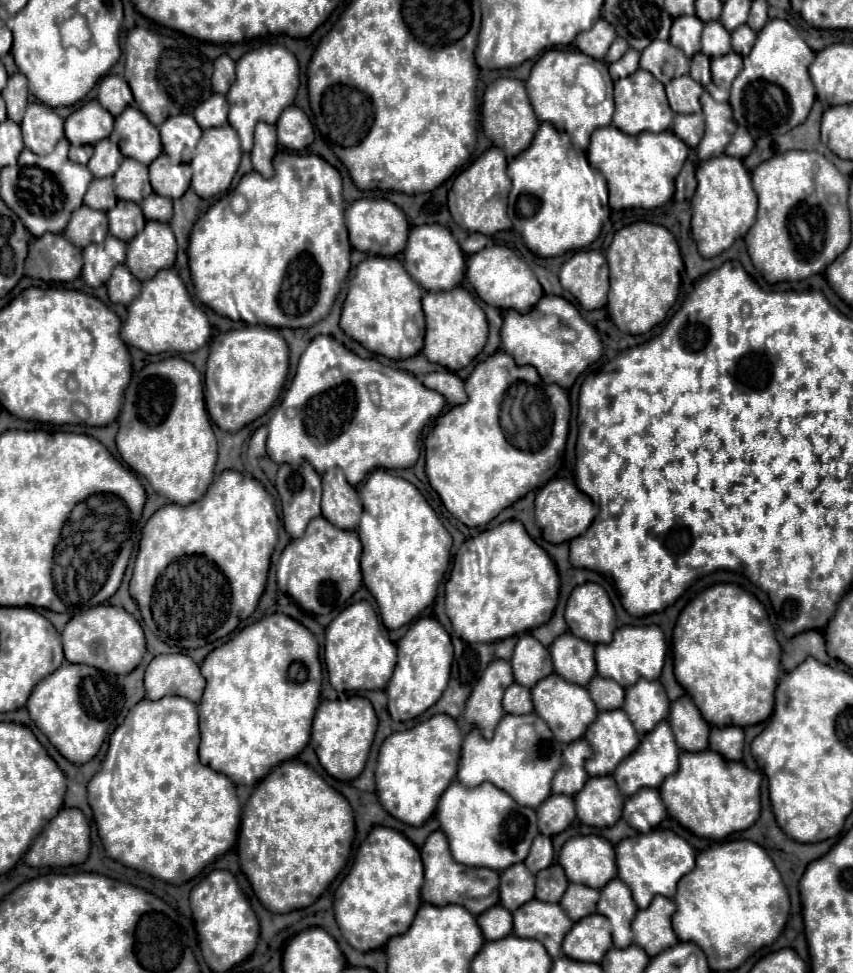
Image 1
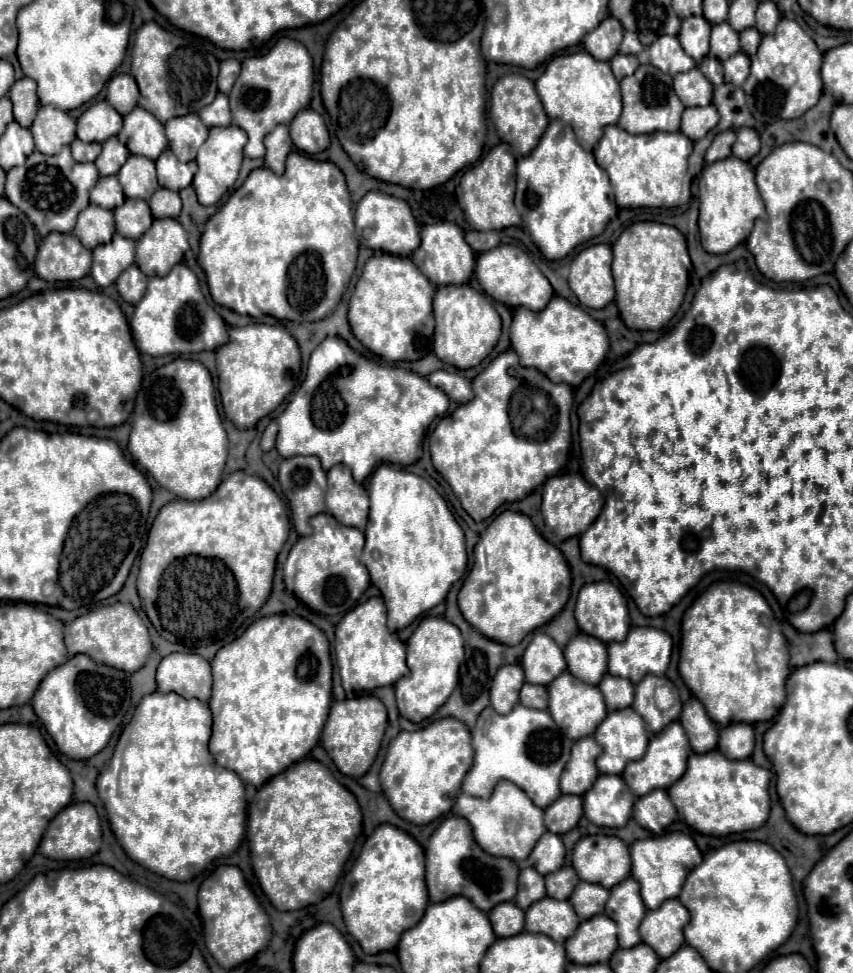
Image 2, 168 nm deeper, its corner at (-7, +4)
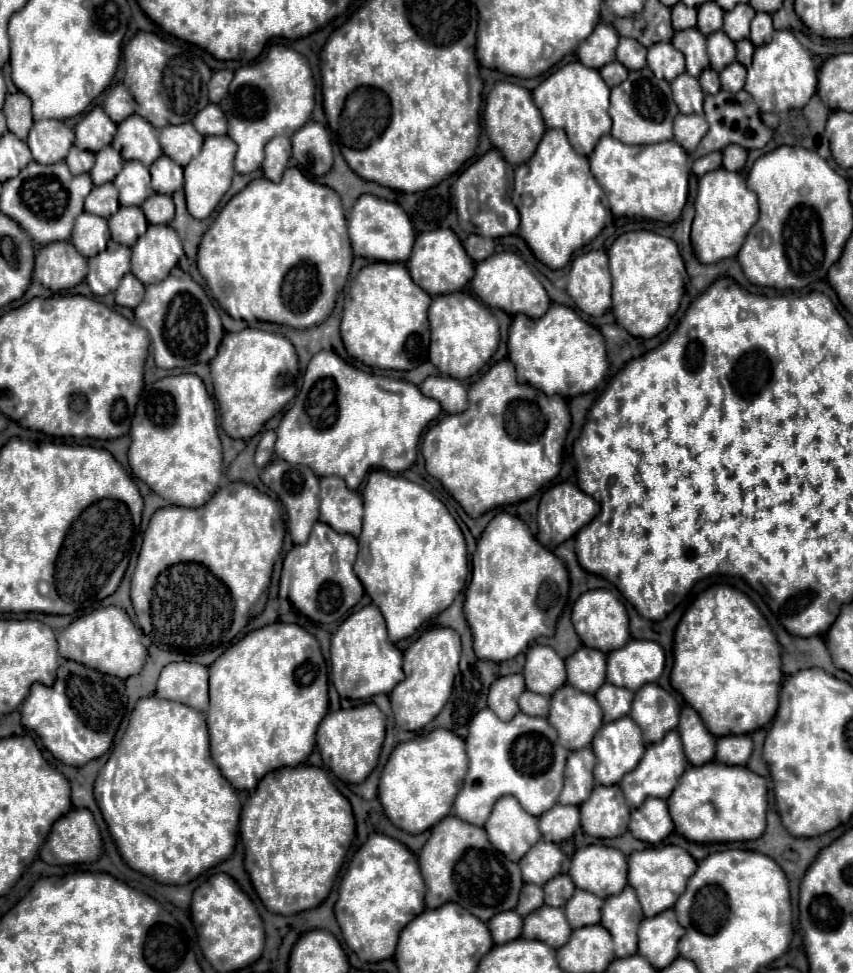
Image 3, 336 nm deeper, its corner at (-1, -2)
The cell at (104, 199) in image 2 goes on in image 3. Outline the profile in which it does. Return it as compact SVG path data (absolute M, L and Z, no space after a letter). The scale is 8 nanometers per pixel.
M104 183L104 185L94 187L84 203L84 211L90 211L92 215L98 215L104 219L114 215L114 211L118 211L118 207L120 207L118 205L118 191L112 183Z

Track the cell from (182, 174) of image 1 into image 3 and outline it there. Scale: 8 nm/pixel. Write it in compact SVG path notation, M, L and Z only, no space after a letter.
M162 155L150 165L150 175L152 175L152 189L156 193L172 195L174 191L180 191L184 187L184 177L182 177L182 167L176 165L170 157Z

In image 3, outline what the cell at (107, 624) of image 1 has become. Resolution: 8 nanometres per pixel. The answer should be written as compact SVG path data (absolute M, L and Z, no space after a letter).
M100 607L76 621L72 621L58 635L58 651L64 659L72 659L106 675L114 675L120 679L128 679L142 671L144 661L148 657L146 645L140 639L140 631L128 617L128 613L120 607Z

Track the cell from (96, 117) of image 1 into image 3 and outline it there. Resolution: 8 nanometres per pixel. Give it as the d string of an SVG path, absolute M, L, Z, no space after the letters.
M94 107L84 115L84 119L76 125L74 131L76 131L74 145L78 149L96 153L112 143L116 135L116 123L102 111L102 107Z

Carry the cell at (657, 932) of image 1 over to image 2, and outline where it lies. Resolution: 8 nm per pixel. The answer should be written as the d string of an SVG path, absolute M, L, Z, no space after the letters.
M668 899L658 909L646 913L644 921L640 923L640 937L646 945L656 949L658 957L670 957L684 945L682 929L688 919L688 909L684 909L678 899Z

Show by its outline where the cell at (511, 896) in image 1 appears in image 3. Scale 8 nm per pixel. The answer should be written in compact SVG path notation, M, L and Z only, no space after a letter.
M526 883L526 885L522 887L522 895L520 895L520 901L518 901L518 907L516 907L518 915L526 917L530 911L534 911L534 909L538 909L538 907L542 907L542 905L544 905L542 887Z

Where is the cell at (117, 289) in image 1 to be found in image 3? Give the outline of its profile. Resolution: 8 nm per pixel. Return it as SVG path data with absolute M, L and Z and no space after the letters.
M132 273L124 275L124 277L122 277L122 283L120 283L118 289L116 289L116 305L134 309L134 307L142 301L144 289L146 289L144 283L138 281L138 279L134 279Z

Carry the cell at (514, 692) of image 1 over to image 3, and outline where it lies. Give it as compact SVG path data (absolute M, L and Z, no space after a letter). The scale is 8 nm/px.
M524 691L518 699L520 703L520 711L526 715L534 715L534 717L546 717L548 709L550 709L550 699L546 695L538 695L532 691Z

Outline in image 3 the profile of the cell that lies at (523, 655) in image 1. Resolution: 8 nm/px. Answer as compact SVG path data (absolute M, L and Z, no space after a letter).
M534 645L526 653L526 665L522 673L526 679L526 687L546 697L550 697L558 687L566 683L564 659L546 645Z

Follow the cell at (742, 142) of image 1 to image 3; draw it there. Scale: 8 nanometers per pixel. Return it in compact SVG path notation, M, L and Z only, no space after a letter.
M728 145L722 151L722 155L724 155L724 163L722 163L724 169L728 169L728 171L740 171L744 167L744 163L746 163L748 151L738 147L738 145Z

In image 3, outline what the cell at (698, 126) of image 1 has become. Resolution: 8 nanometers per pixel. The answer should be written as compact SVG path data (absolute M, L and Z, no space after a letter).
M678 115L674 119L674 141L686 149L686 153L694 153L694 147L700 143L702 135L706 135L706 119L702 115Z

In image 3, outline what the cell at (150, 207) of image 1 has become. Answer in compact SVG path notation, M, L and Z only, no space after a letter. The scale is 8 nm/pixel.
M152 195L150 199L146 199L146 203L142 205L142 211L148 219L148 223L160 225L160 223L170 223L174 219L174 203L170 195Z

